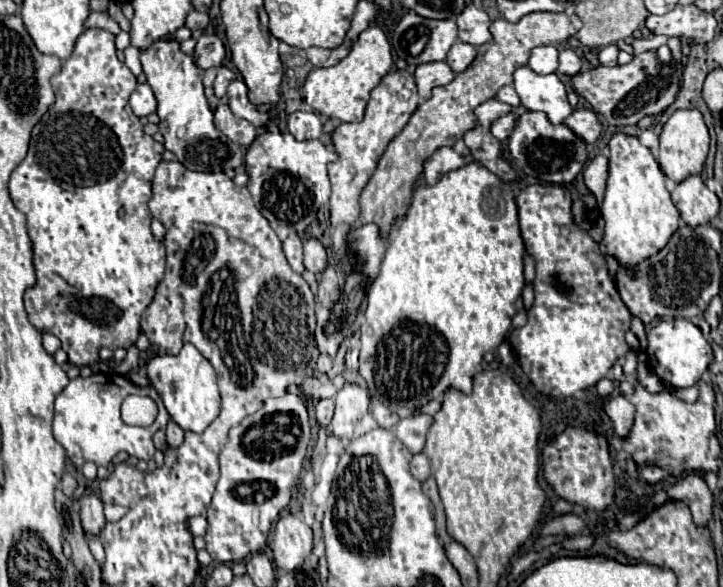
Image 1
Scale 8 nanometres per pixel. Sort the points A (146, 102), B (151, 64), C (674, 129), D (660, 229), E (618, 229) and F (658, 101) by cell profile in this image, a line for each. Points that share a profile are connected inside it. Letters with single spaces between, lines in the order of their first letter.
A
B
C
D E
F

